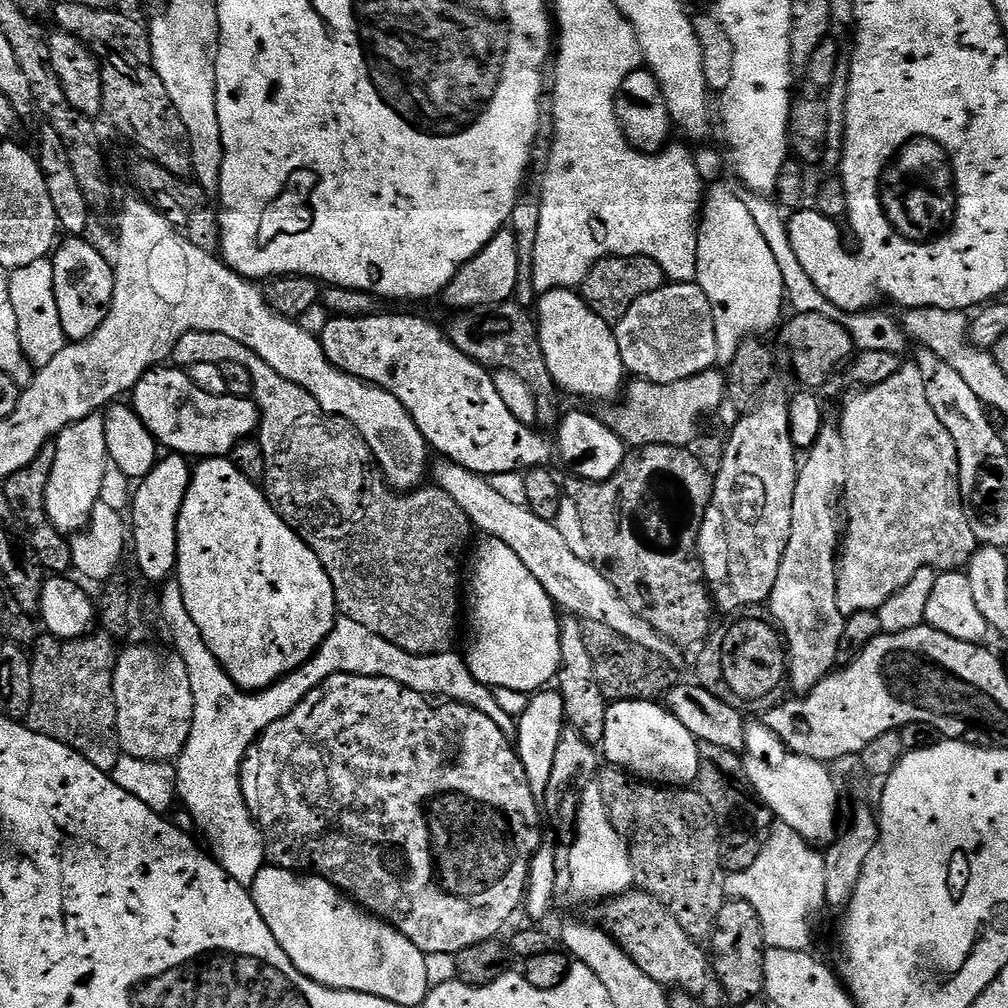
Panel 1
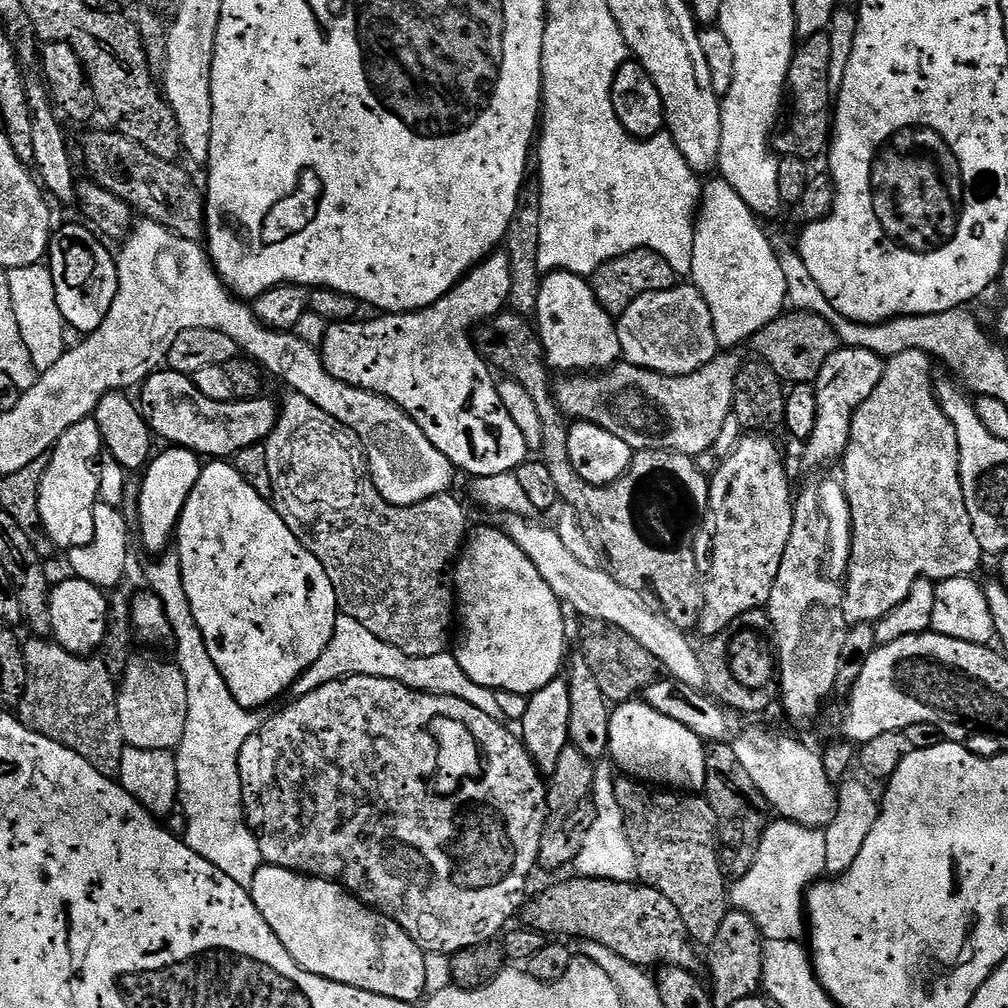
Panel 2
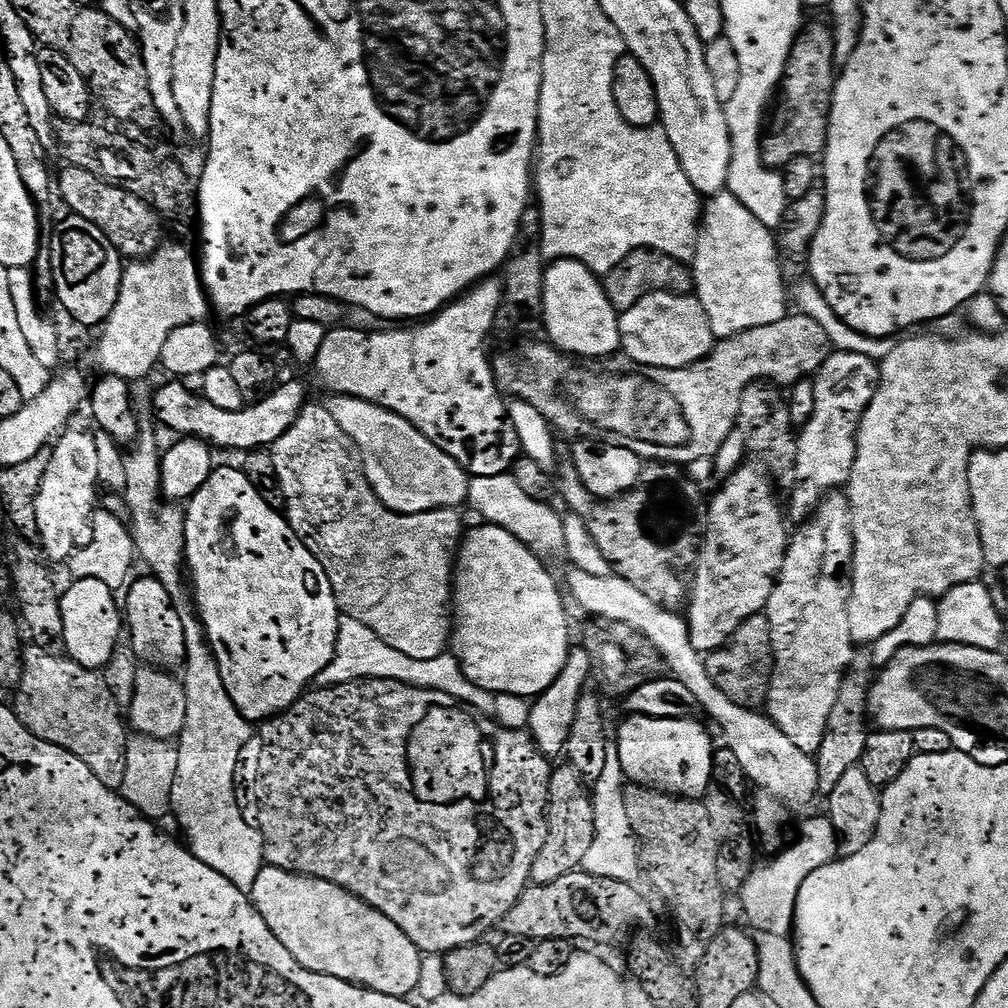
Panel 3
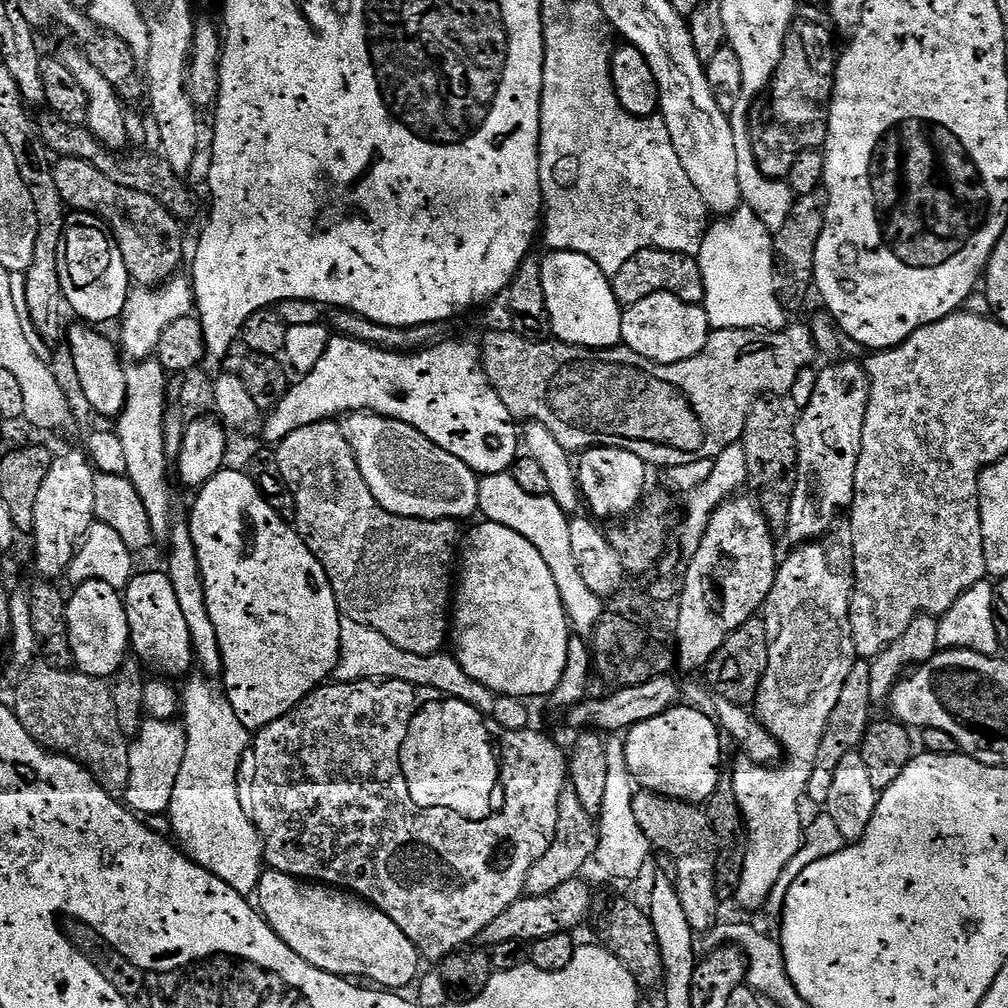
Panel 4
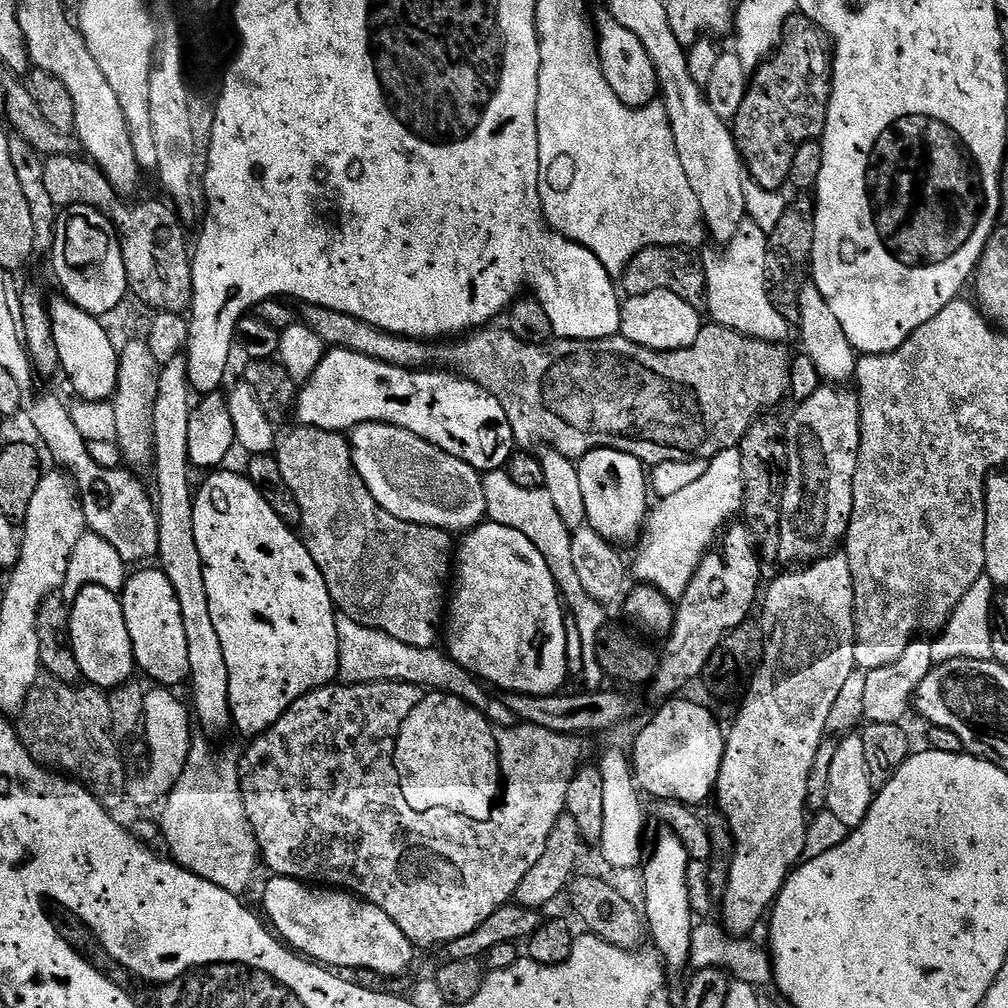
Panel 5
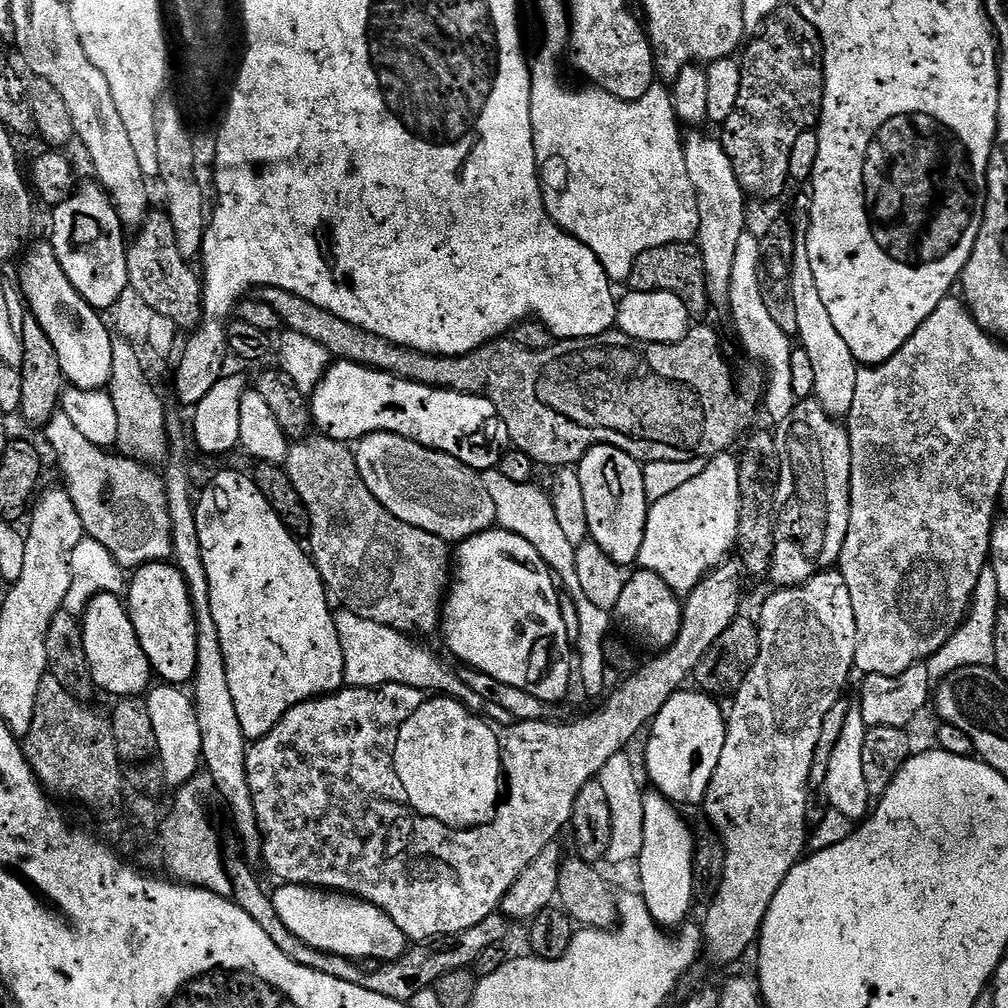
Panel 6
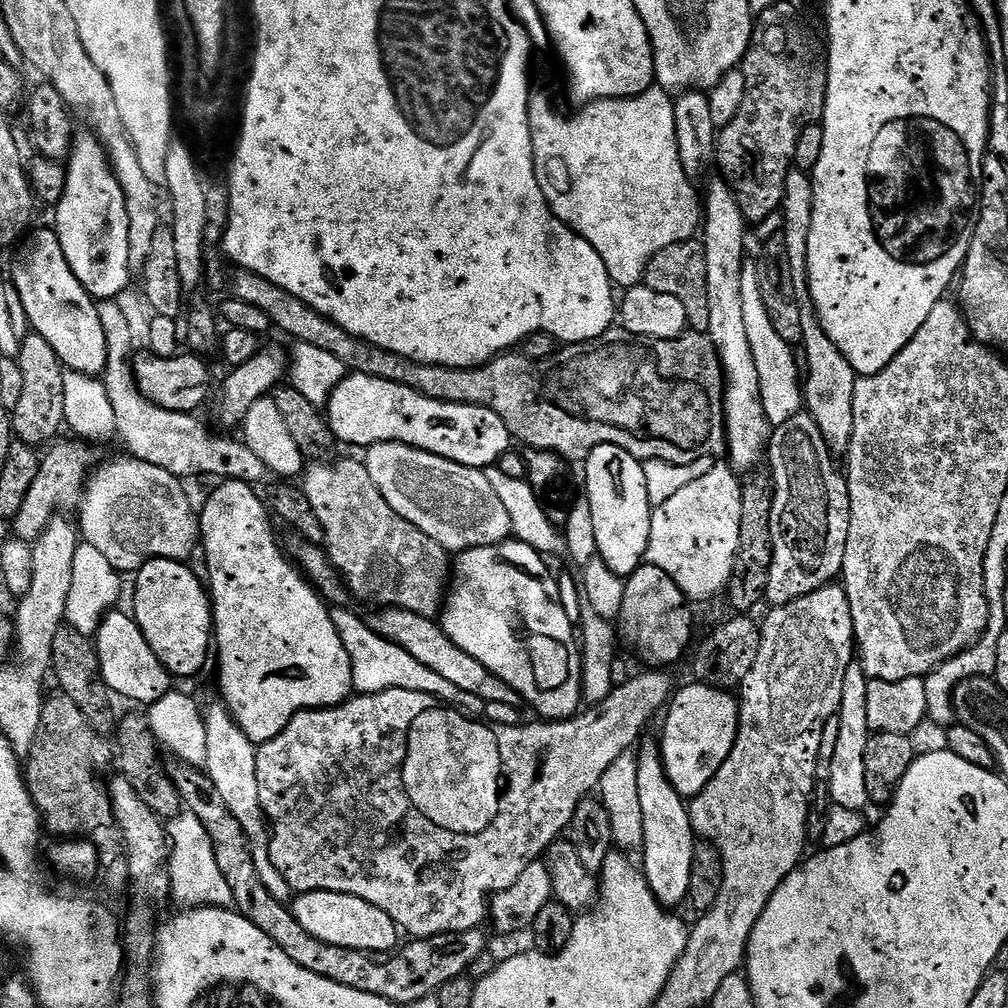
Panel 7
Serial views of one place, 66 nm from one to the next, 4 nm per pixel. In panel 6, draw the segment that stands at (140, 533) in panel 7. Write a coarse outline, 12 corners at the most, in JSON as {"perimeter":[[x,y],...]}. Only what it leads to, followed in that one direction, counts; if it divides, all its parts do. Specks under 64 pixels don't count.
{"perimeter":[[45,424],[87,539],[121,568],[164,562],[164,476]]}

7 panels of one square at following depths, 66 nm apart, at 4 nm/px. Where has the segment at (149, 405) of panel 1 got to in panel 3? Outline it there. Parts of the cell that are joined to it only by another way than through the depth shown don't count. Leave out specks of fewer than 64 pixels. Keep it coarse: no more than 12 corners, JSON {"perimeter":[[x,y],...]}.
{"perimeter":[[184,382],[155,389],[155,419],[180,438],[264,450],[300,417],[296,384],[221,410]]}

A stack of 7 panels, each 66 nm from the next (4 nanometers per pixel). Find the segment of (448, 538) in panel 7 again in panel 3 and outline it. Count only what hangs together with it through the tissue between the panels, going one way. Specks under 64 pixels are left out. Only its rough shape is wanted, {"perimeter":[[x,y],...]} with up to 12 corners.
{"perimeter":[[332,394],[390,510],[459,509],[470,479],[406,418]]}

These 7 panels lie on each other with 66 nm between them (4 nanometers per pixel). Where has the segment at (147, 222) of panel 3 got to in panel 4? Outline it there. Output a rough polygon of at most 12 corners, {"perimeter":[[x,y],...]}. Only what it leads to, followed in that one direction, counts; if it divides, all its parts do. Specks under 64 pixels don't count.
{"perimeter":[[59,157],[69,209],[112,234],[129,281],[181,271],[184,232],[162,202],[90,162]]}

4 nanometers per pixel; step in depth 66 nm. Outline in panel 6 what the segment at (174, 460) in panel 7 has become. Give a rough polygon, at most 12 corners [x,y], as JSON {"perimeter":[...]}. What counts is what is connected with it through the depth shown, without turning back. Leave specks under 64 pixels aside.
{"perimeter":[[113,341],[119,455],[167,461],[164,404],[137,347]]}

